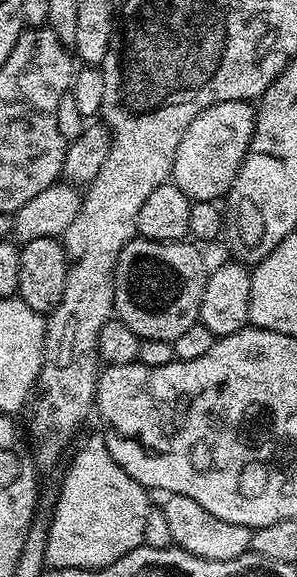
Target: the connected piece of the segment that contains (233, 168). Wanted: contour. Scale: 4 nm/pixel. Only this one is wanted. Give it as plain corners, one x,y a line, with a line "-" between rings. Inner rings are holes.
250,101
218,102
201,112
185,128
177,156
173,160
171,178
192,202
215,202
226,195
241,168
253,136
255,106

